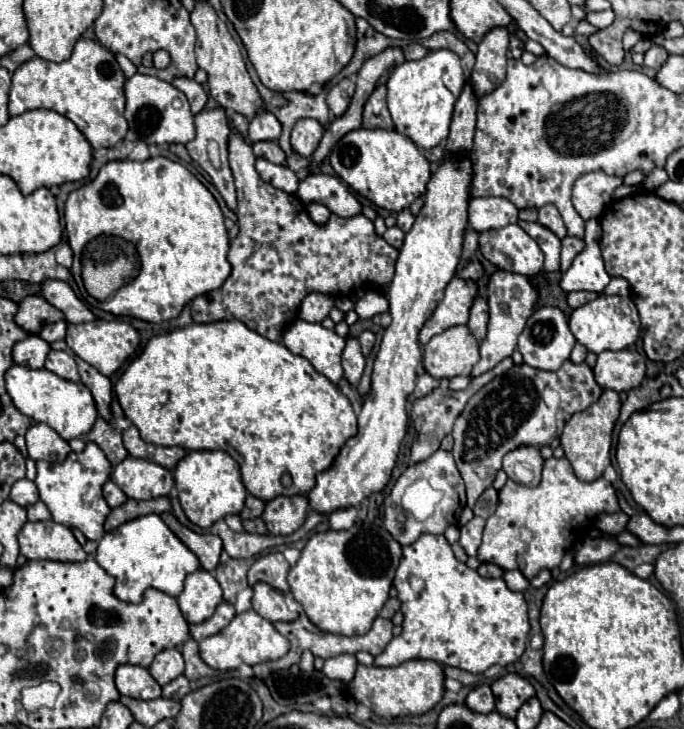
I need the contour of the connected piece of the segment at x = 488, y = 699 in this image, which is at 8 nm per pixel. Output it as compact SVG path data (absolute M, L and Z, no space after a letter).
M479 685L479 687L471 689L471 693L465 699L465 705L477 713L491 713L495 709L495 697L491 693L491 687Z

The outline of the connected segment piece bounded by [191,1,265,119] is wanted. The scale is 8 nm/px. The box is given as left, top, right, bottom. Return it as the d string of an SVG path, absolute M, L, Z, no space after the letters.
M201 1L195 5L195 11L191 13L191 23L197 29L197 45L195 45L195 55L197 55L197 65L207 71L209 79L209 95L225 109L233 109L235 113L245 115L247 119L253 119L259 111L265 109L265 103L257 91L257 87L253 85L247 69L245 69L245 61L241 57L239 45L235 43L235 39L231 37L229 29L225 27L225 23L217 17L217 13L211 9L211 5L207 1Z

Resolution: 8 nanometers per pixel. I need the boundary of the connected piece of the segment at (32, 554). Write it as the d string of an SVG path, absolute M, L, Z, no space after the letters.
M53 519L39 523L25 523L19 531L21 553L27 559L51 559L51 561L85 561L87 553L75 539L69 527L55 523Z

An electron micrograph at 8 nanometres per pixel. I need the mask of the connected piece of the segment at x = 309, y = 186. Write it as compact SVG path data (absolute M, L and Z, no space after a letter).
M320 171L300 182L297 195L303 203L321 203L331 213L339 213L339 217L353 217L361 213L361 203L355 199L349 187L336 176Z

